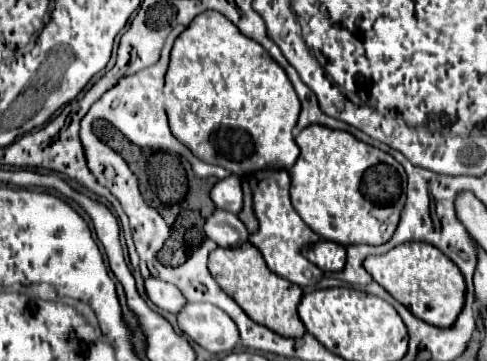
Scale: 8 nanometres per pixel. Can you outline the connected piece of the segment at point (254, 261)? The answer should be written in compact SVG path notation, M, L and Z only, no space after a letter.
M249 241L237 249L217 247L209 255L209 271L219 283L219 287L237 301L237 305L259 325L265 325L271 331L277 331L283 337L303 337L305 325L297 315L297 305L303 297L303 289L295 283L285 281L283 277L269 271L263 261L261 251Z

